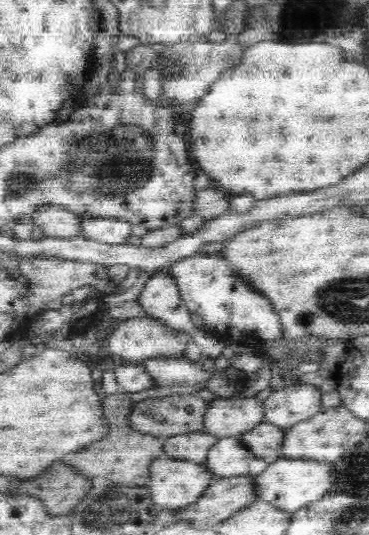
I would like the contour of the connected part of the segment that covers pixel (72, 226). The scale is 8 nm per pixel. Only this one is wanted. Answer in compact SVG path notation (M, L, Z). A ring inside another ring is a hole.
M53 206L46 207L38 214L33 214L28 220L32 224L40 226L45 235L70 238L82 235L85 218L79 213L67 210L62 206Z

